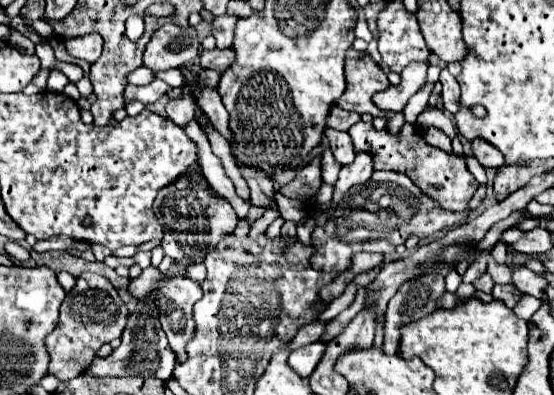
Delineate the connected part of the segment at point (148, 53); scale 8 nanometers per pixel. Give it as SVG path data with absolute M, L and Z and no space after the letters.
M164 24L152 34L150 42L146 44L142 66L152 70L154 74L170 70L174 66L184 66L198 56L198 46L200 40L192 26L180 28Z

